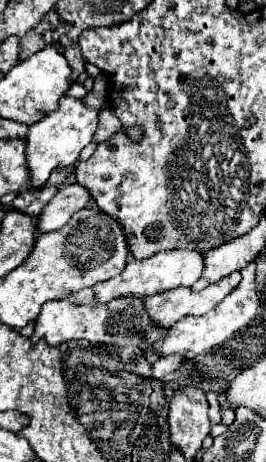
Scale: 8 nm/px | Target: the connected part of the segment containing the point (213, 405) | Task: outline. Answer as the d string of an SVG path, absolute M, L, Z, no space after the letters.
M207 392L207 400L209 400L209 418L211 418L211 424L217 424L221 422L221 416L219 416L219 402L217 402L217 396L213 392Z

